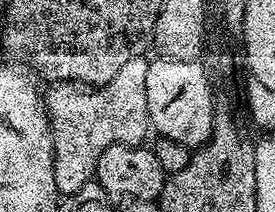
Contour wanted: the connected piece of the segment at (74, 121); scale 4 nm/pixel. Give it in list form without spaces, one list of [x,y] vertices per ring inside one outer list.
[[[146,56],[134,57],[98,87],[64,81],[45,97],[47,119],[51,122],[51,138],[55,152],[55,188],[70,195],[92,184],[97,159],[110,145],[137,145],[149,133],[145,75],[149,61]]]

